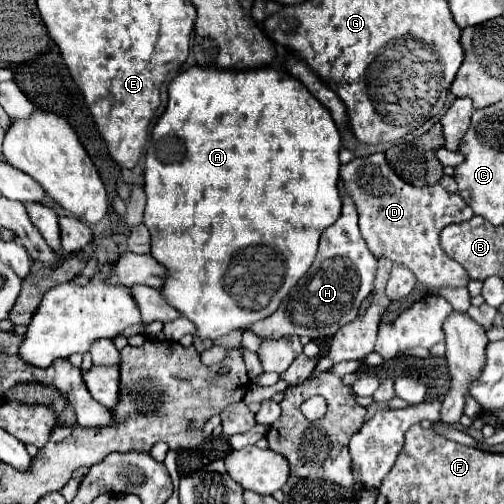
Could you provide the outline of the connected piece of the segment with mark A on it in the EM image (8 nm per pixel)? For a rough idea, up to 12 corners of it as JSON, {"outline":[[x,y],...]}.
{"outline":[[192,67],[144,158],[162,297],[270,317],[342,211],[330,111]]}

